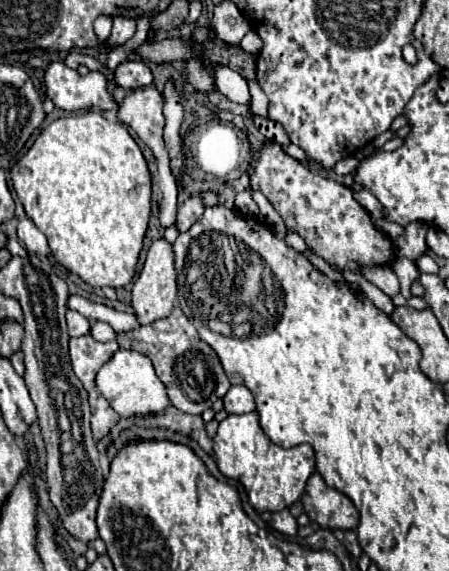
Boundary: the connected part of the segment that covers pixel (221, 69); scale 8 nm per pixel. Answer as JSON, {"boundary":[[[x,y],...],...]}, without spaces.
{"boundary":[[[213,65],[211,73],[215,75],[215,85],[217,89],[231,101],[241,103],[241,105],[249,105],[249,89],[247,89],[247,81],[233,69],[229,69],[227,65]]]}

